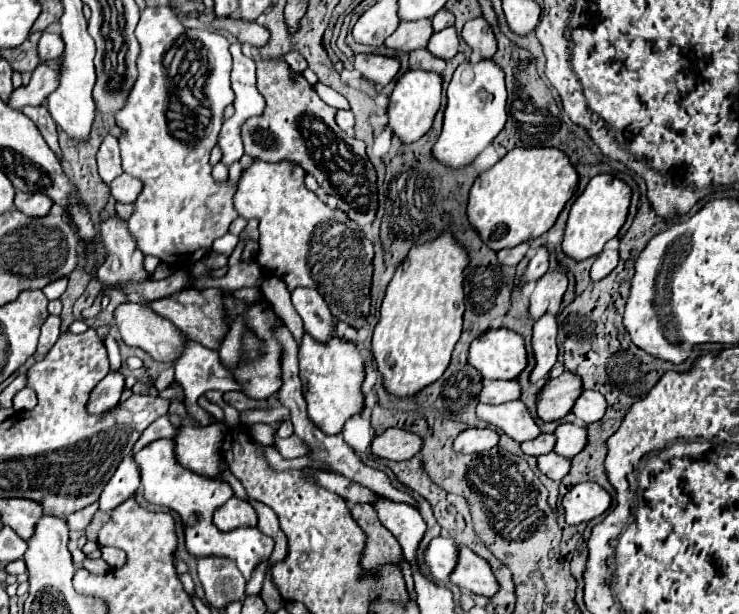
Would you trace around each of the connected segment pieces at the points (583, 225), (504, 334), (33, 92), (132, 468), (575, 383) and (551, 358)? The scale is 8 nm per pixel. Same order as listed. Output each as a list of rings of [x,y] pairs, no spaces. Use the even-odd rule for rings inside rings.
[[[597,174],[589,180],[585,192],[573,202],[567,228],[565,228],[565,238],[563,238],[563,252],[571,256],[573,260],[585,260],[593,254],[599,254],[609,238],[615,238],[621,226],[627,220],[631,204],[631,188],[609,174]]]
[[[507,328],[485,332],[473,340],[469,364],[473,364],[485,380],[515,380],[527,366],[523,336]]]
[[[63,56],[57,60],[47,60],[41,62],[31,76],[29,86],[21,86],[19,90],[15,90],[9,98],[9,106],[11,108],[23,108],[23,106],[39,106],[43,104],[43,100],[57,90],[57,82],[59,82],[59,74],[61,74],[61,66],[63,66]]]
[[[125,456],[99,498],[99,510],[103,510],[103,512],[115,510],[121,502],[135,496],[139,484],[141,484],[139,466],[135,464],[133,456]]]
[[[565,370],[561,376],[549,378],[537,396],[539,418],[545,422],[561,420],[563,416],[567,416],[571,412],[571,408],[581,392],[583,392],[583,384],[577,374],[573,376],[571,372]]]
[[[543,314],[537,322],[535,322],[535,326],[533,326],[533,352],[535,352],[535,360],[537,360],[537,364],[535,364],[535,368],[533,368],[533,372],[531,372],[531,382],[539,382],[539,380],[543,380],[547,374],[549,374],[549,370],[553,368],[553,364],[555,364],[555,360],[557,360],[557,318],[555,318],[555,314]]]

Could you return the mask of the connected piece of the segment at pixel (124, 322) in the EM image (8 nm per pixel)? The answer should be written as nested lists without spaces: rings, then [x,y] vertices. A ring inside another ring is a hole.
[[[133,302],[121,304],[115,310],[115,322],[127,346],[137,346],[161,362],[175,362],[187,344],[187,338],[181,336],[181,332],[167,318],[155,314],[149,306],[143,306],[143,304],[133,304]]]

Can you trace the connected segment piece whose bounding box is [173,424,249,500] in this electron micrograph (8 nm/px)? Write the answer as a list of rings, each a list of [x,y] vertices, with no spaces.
[[[213,424],[209,428],[179,428],[179,432],[173,436],[175,458],[183,468],[199,476],[227,482],[237,498],[249,500],[243,484],[221,466],[219,448],[226,433],[225,424],[221,424],[221,428],[213,428]]]

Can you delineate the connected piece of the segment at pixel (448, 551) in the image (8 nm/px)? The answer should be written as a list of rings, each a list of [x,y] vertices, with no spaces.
[[[441,536],[435,538],[425,552],[425,560],[431,570],[431,576],[441,582],[449,580],[451,572],[457,566],[457,554],[459,554],[459,546],[453,538],[441,538]]]

